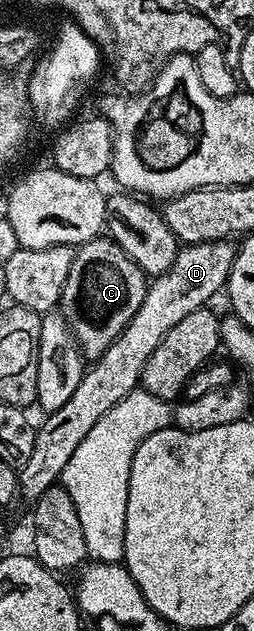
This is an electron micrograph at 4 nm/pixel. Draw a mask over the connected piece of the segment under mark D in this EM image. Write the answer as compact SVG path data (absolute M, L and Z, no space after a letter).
M229 239L217 240L214 243L183 245L168 271L155 277L149 283L144 302L133 315L132 322L112 342L112 346L108 346L106 353L83 371L80 386L76 386L72 398L68 398L68 402L64 402L60 410L49 413L42 425L40 423L37 425L32 442L32 455L29 456L28 462L24 462L24 466L18 469L18 494L23 501L27 500L27 505L35 504L44 494L44 490L55 487L56 482L61 481L64 466L68 466L68 458L72 458L76 446L84 442L88 430L92 430L92 426L96 426L96 422L100 422L100 418L104 418L104 414L108 414L108 410L112 410L112 406L116 406L120 398L124 398L139 387L144 366L148 358L152 358L152 350L156 350L164 334L168 334L172 327L176 326L181 319L186 318L188 314L205 307L210 302L208 300L225 289L236 254L237 247Z

